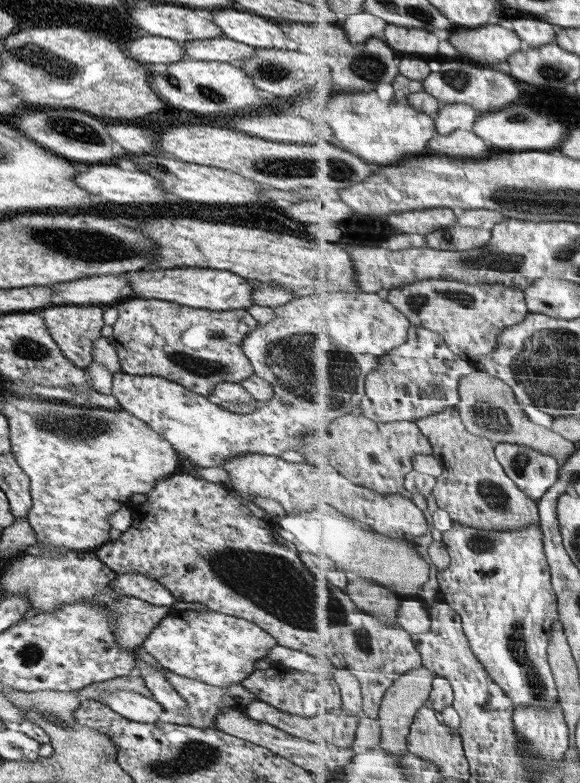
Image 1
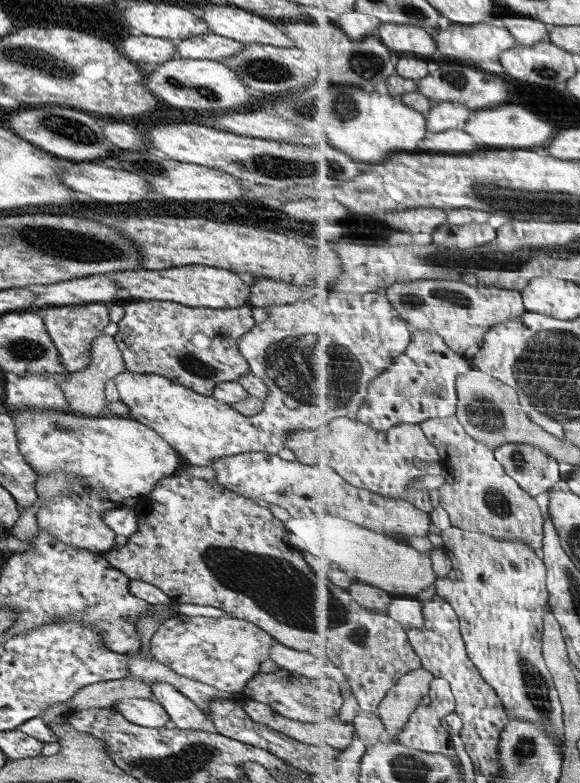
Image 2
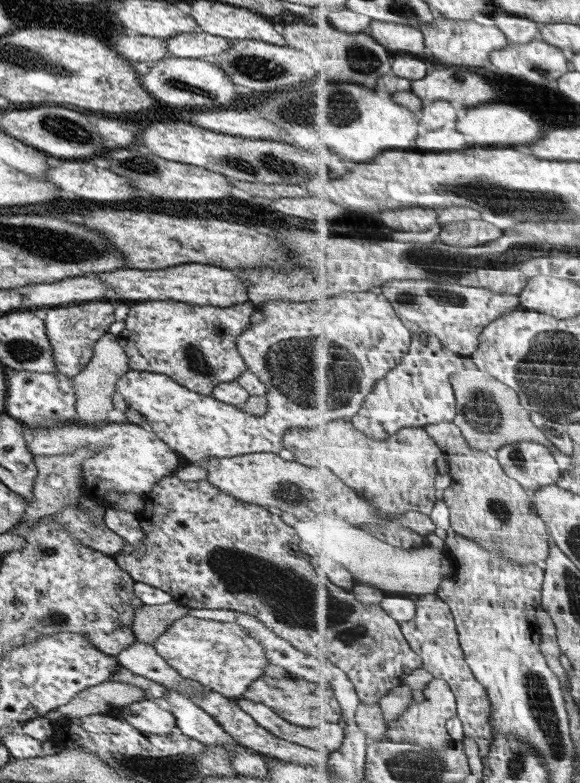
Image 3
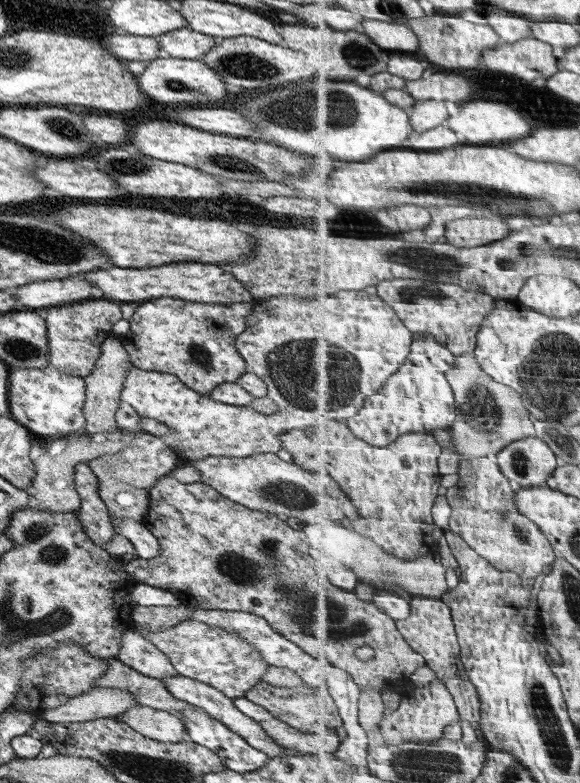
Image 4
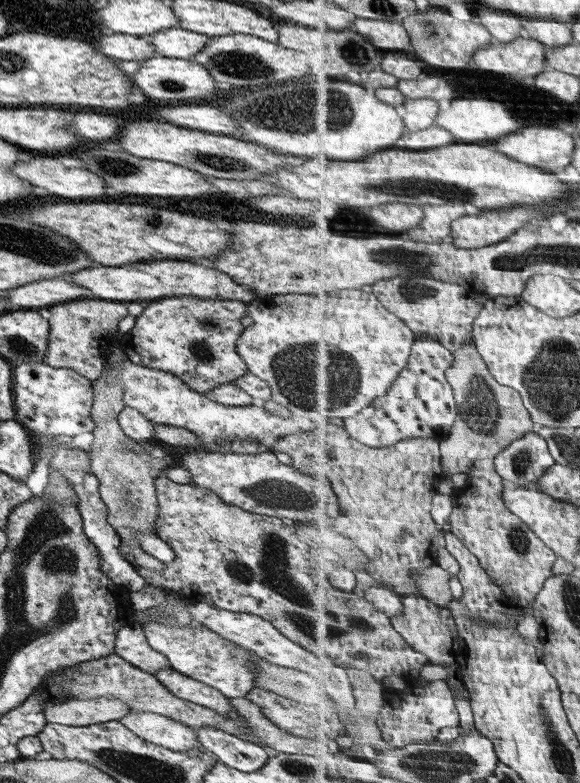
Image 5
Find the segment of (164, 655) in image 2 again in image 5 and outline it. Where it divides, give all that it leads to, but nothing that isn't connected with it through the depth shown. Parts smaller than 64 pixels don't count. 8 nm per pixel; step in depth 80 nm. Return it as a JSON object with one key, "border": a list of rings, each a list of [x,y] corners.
{"border":[[[147,620],[141,622],[141,628],[149,646],[165,656],[171,669],[216,688],[225,698],[244,697],[255,686],[253,653],[220,637],[207,627],[168,627]]]}

